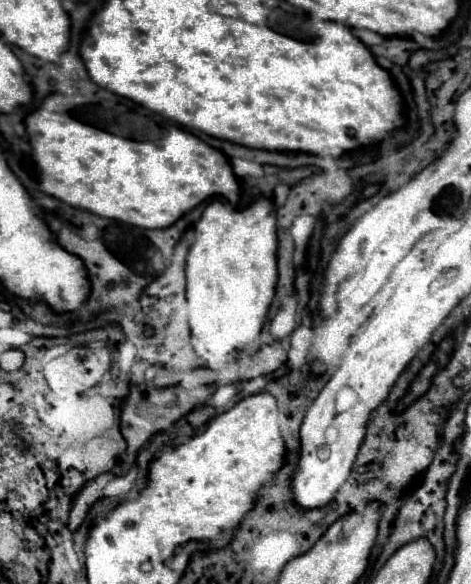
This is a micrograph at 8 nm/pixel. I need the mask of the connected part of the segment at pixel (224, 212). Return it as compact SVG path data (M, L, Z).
M260 197L248 209L238 211L226 201L212 201L200 221L196 223L196 237L186 259L186 299L188 299L188 323L192 329L192 347L198 355L196 367L210 367L220 357L234 357L248 343L258 339L262 323L269 311L278 280L278 235L276 205L268 197Z

